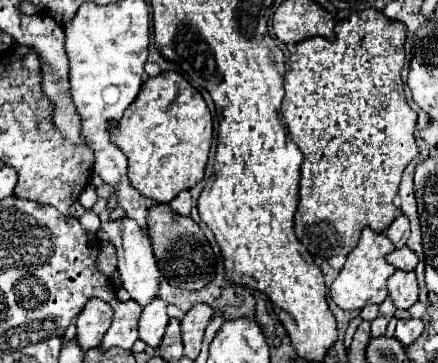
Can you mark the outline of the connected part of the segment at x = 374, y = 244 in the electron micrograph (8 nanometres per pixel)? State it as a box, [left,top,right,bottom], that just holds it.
[330,228,396,310]

